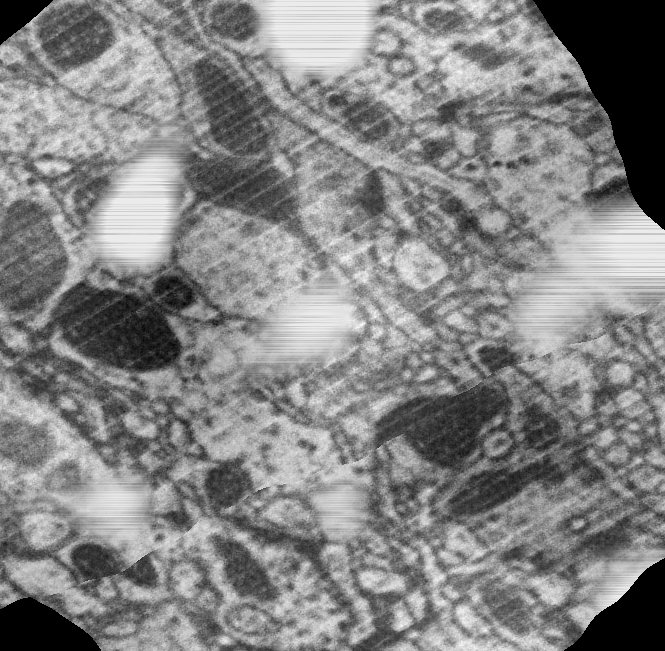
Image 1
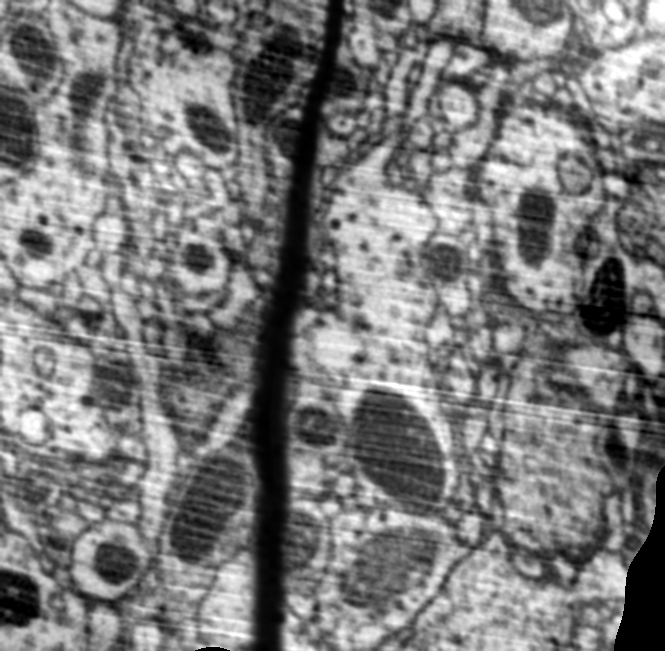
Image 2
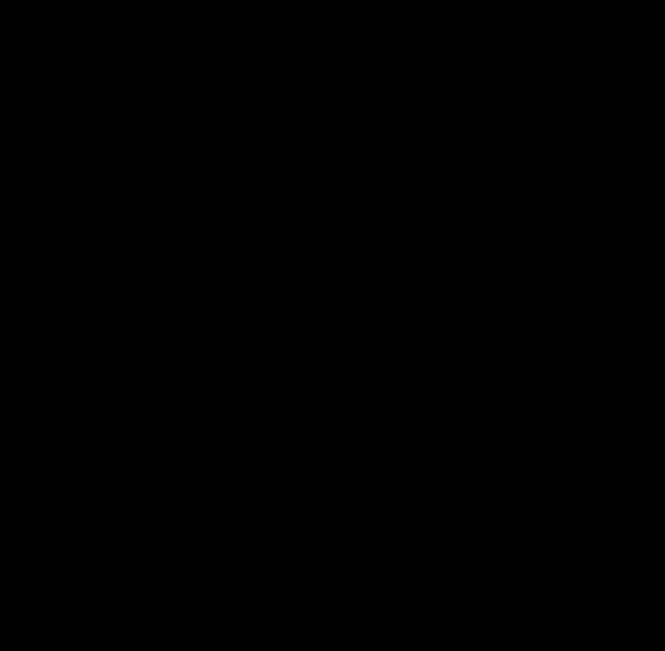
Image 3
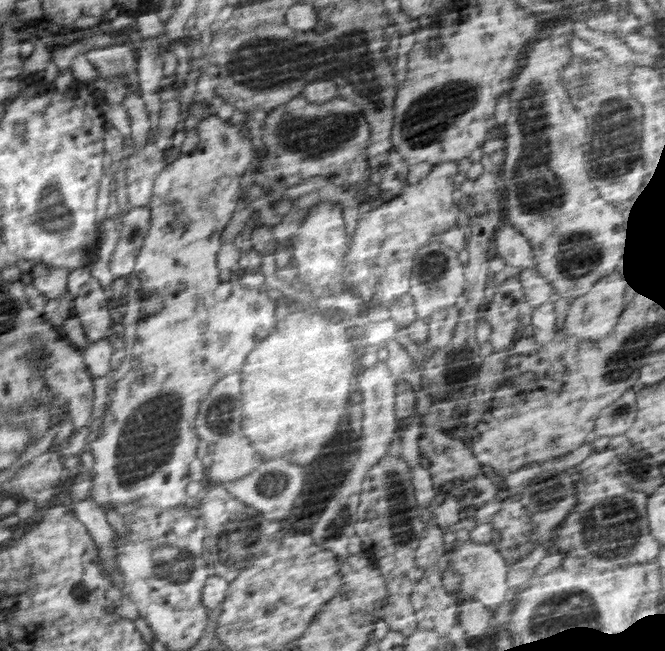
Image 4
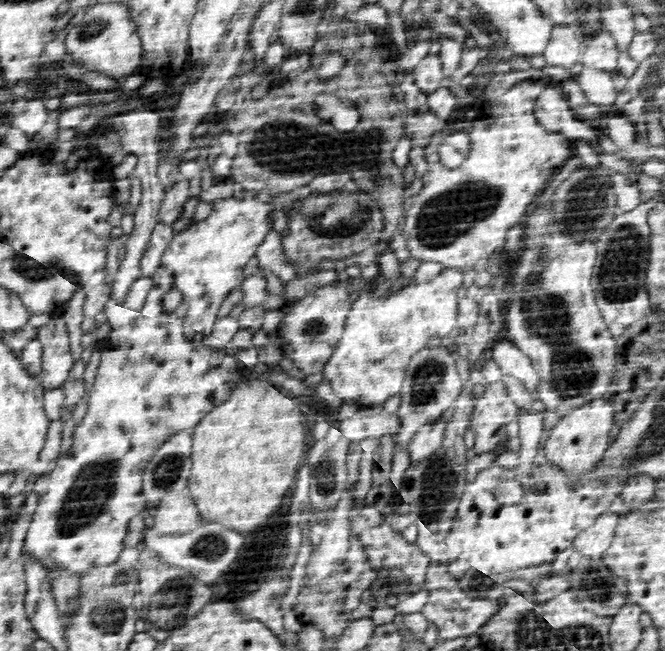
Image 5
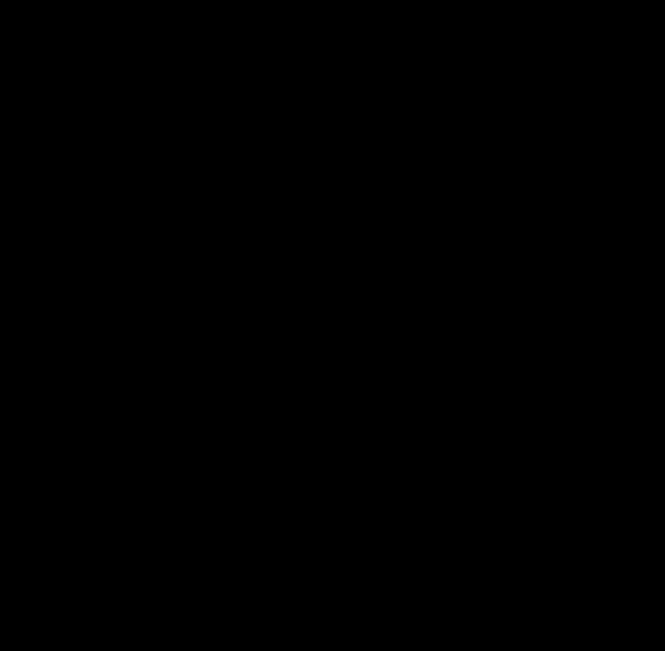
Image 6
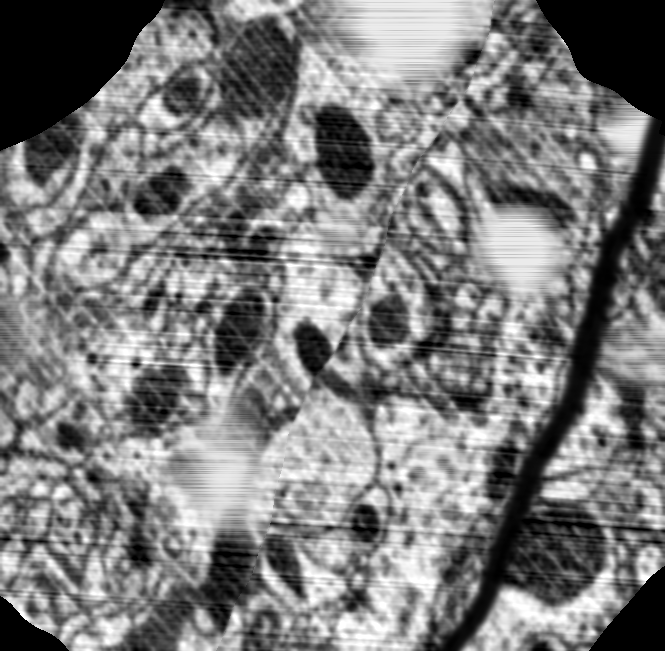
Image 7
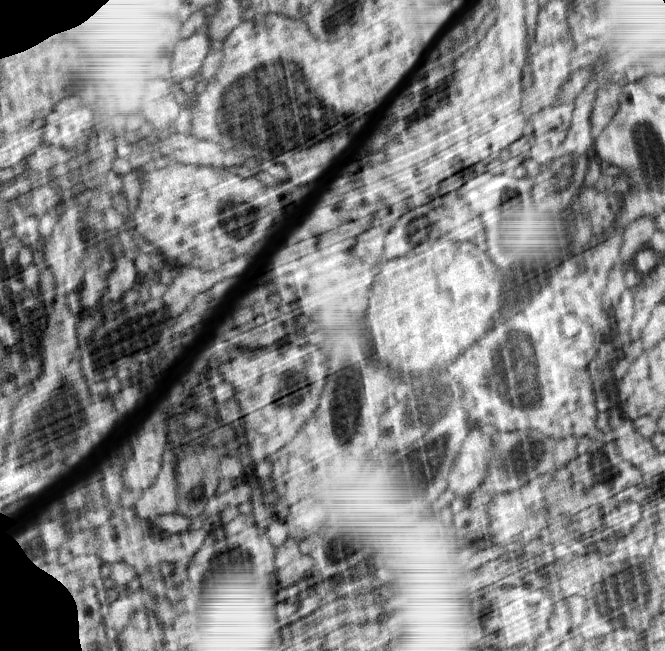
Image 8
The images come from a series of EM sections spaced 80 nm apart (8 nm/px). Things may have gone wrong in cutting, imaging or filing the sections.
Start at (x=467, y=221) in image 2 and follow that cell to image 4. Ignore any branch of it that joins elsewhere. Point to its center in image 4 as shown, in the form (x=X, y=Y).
(x=142, y=167)

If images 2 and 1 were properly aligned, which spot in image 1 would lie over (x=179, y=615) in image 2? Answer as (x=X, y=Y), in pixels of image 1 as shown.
(x=159, y=23)

